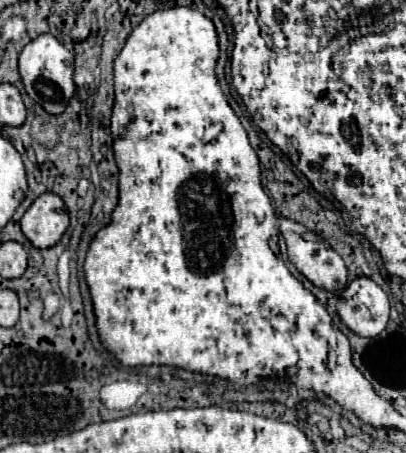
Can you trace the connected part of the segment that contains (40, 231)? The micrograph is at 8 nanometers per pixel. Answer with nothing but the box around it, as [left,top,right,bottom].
[21,194,69,248]

